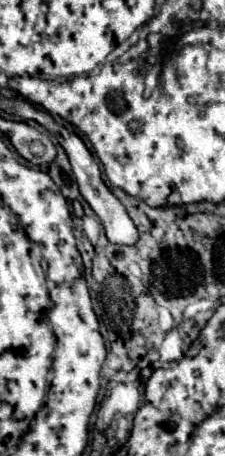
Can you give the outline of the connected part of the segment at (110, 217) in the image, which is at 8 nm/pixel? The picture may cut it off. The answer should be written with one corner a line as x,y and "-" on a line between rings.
75,133
73,135
64,135
64,141
62,143
68,143
68,146
62,146
68,159
70,159
70,165
72,165
72,171
74,171
74,177
76,177
76,183
80,187
80,193
82,197
86,199
86,203
92,207
92,211
98,215
98,219
102,221
104,225
104,231
106,231
106,237
110,243
116,243
116,245
134,245
138,241
138,229
136,225
132,223
132,219
128,217
124,205
112,195
112,191
106,187
106,183
102,181
102,171
99,167
98,160
86,149
86,145
82,143
82,139

